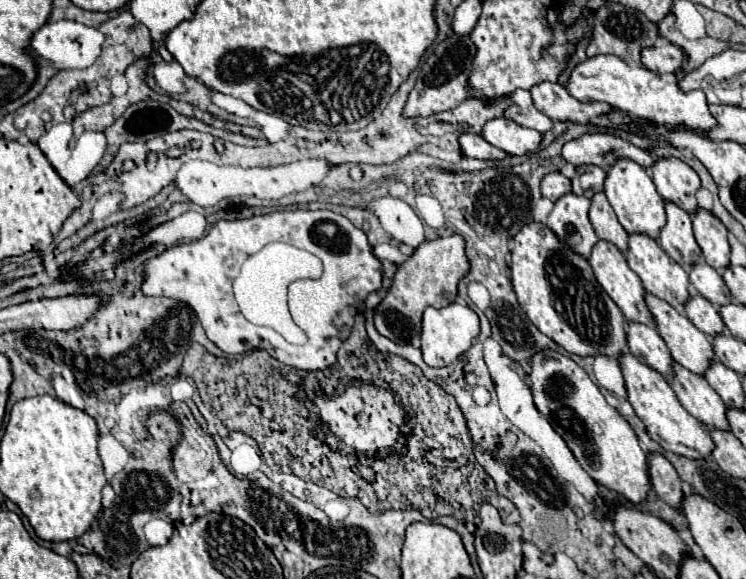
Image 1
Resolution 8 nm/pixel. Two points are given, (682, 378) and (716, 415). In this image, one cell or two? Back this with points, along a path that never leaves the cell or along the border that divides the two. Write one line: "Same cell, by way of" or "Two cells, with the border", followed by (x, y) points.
Same cell, by way of (711, 411)

